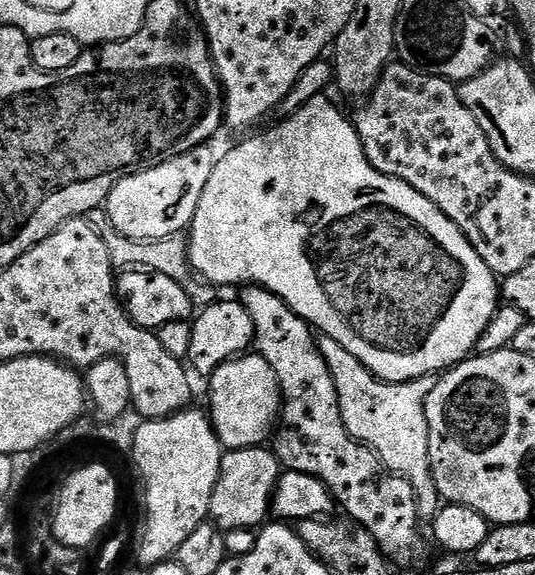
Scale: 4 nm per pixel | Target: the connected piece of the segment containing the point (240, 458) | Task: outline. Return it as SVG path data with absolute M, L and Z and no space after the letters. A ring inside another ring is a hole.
M257 445L226 451L221 460L217 484L213 488L210 521L224 532L237 528L255 530L262 527L268 521L272 494L280 475L281 467L274 449Z

